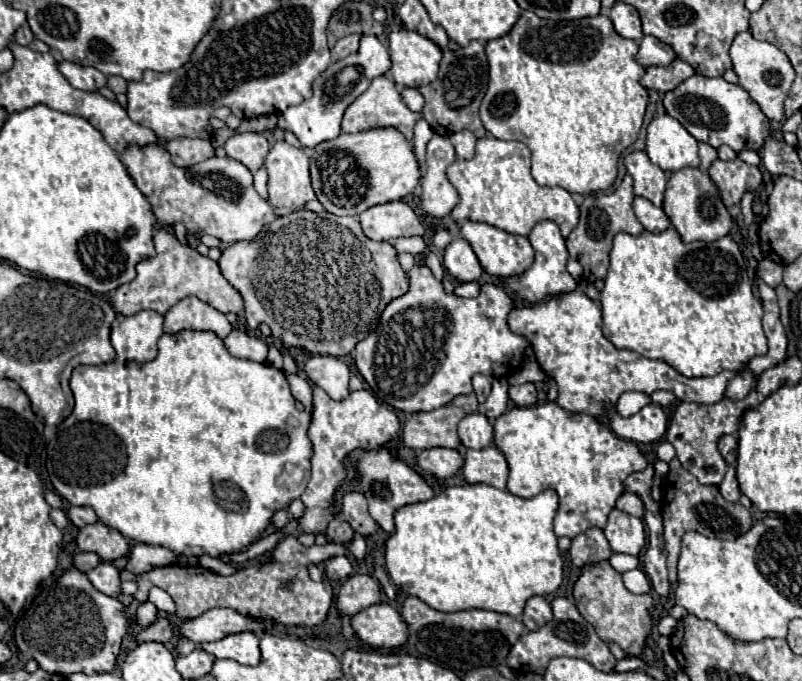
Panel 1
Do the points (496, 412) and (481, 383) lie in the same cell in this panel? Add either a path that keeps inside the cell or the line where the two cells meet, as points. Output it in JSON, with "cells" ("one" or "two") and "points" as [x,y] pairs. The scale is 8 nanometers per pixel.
{"cells":"two","points":[[481,407],[484,405],[486,398],[488,398],[488,396],[490,395],[493,379]]}

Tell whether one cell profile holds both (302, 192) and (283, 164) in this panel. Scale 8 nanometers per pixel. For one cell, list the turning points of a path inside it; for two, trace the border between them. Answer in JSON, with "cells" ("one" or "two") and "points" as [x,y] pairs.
{"cells":"one","points":[[292,180]]}

